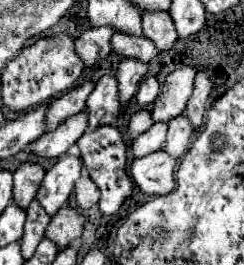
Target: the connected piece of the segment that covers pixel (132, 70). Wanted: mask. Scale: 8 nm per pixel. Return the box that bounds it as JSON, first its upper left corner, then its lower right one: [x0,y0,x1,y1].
[115,60,147,110]

